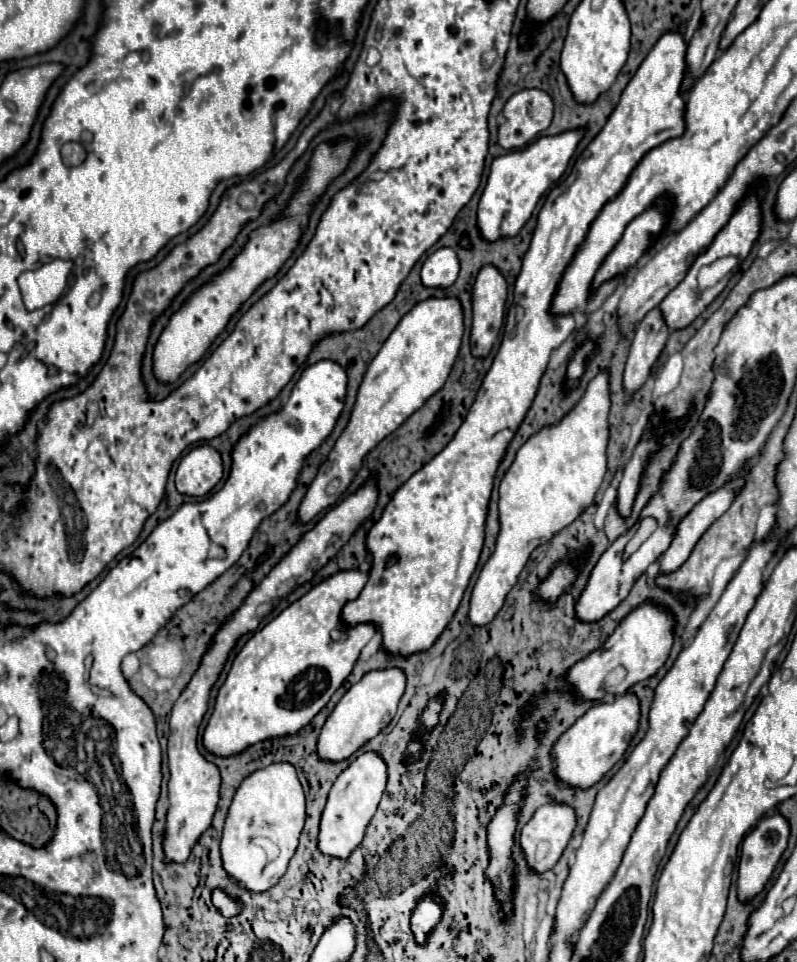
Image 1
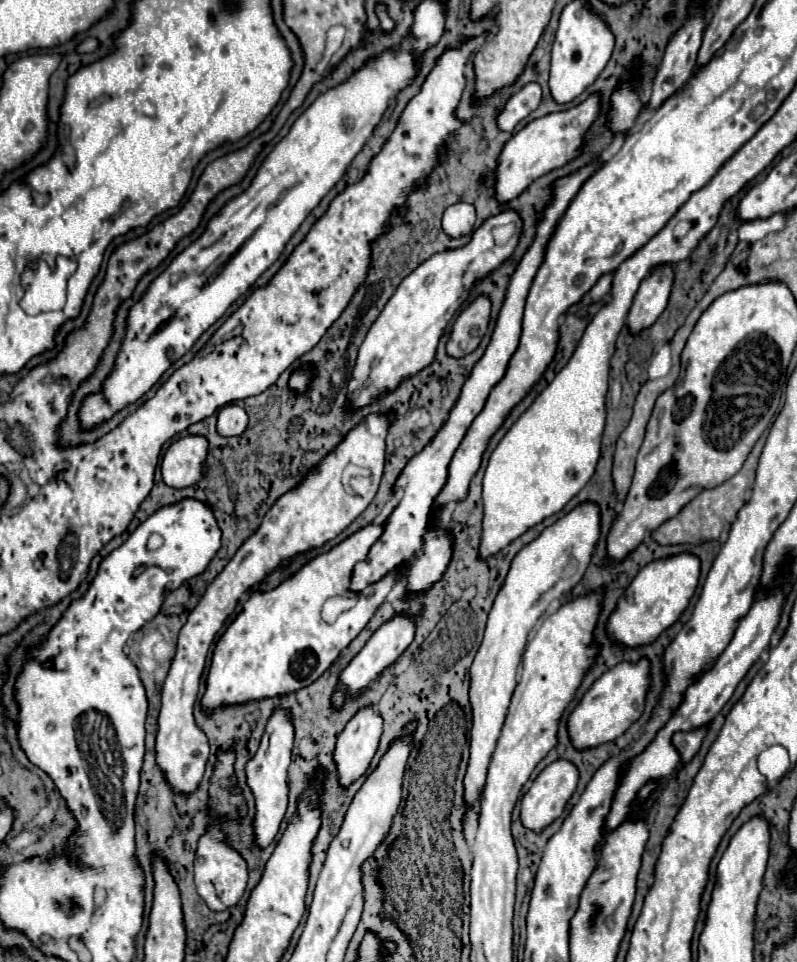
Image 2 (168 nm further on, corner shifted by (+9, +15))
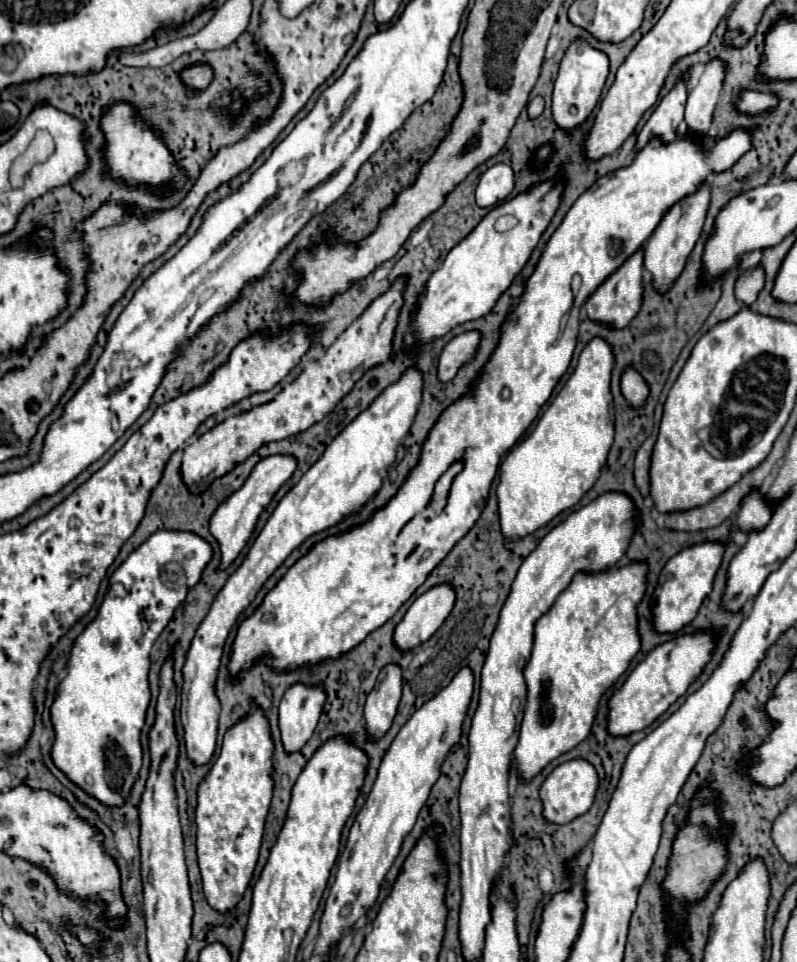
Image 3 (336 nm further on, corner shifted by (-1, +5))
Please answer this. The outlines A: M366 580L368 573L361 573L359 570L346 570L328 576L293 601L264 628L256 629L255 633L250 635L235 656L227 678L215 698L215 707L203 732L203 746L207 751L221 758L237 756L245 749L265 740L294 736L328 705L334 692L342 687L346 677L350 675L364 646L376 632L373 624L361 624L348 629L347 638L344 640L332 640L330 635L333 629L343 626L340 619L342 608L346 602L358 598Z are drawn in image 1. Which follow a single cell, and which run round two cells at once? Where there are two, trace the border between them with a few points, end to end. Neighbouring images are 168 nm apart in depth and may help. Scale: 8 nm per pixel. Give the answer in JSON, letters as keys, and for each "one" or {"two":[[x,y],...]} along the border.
{"A":"one"}

